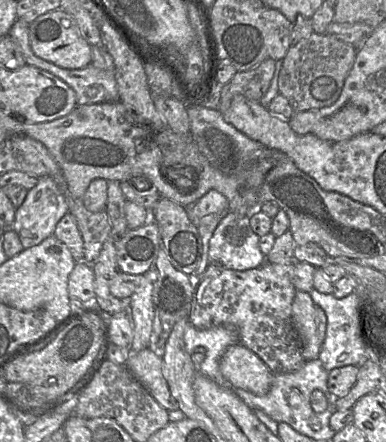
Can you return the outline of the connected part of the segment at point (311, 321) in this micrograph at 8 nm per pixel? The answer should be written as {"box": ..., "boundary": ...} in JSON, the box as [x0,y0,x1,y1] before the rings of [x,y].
{"box":[292,291,322,361],"boundary":[[[297,291],[292,303],[292,321],[305,361],[319,359],[322,342],[317,336],[315,303],[309,293]]]}

